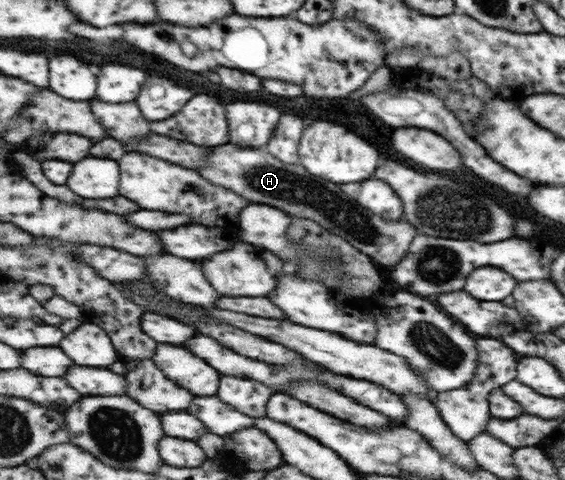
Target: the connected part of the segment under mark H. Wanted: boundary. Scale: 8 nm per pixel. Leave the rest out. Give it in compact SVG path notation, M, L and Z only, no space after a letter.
M235 143L217 146L209 151L209 165L199 167L199 172L215 185L235 190L254 203L273 205L287 210L293 216L307 217L319 221L323 227L331 229L362 250L378 266L393 267L407 257L414 238L419 234L417 227L402 219L385 220L379 214L361 207L355 198L345 193L337 183L307 171L303 163L288 164L275 157L268 148L243 147Z

